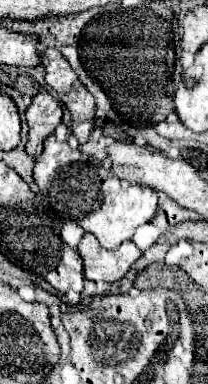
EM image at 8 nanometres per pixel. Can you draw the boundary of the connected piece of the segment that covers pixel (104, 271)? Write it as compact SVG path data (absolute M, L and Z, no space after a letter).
M84 234L78 252L84 260L84 276L94 282L118 282L142 256L134 242L124 242L118 250L106 250L94 234Z

